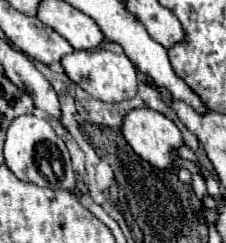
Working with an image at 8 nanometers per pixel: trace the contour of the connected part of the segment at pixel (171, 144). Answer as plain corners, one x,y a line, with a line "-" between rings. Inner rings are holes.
148,108
132,110
124,120
122,134
138,156
162,170
178,172
174,160
178,158
176,150
184,146
184,140
170,118

